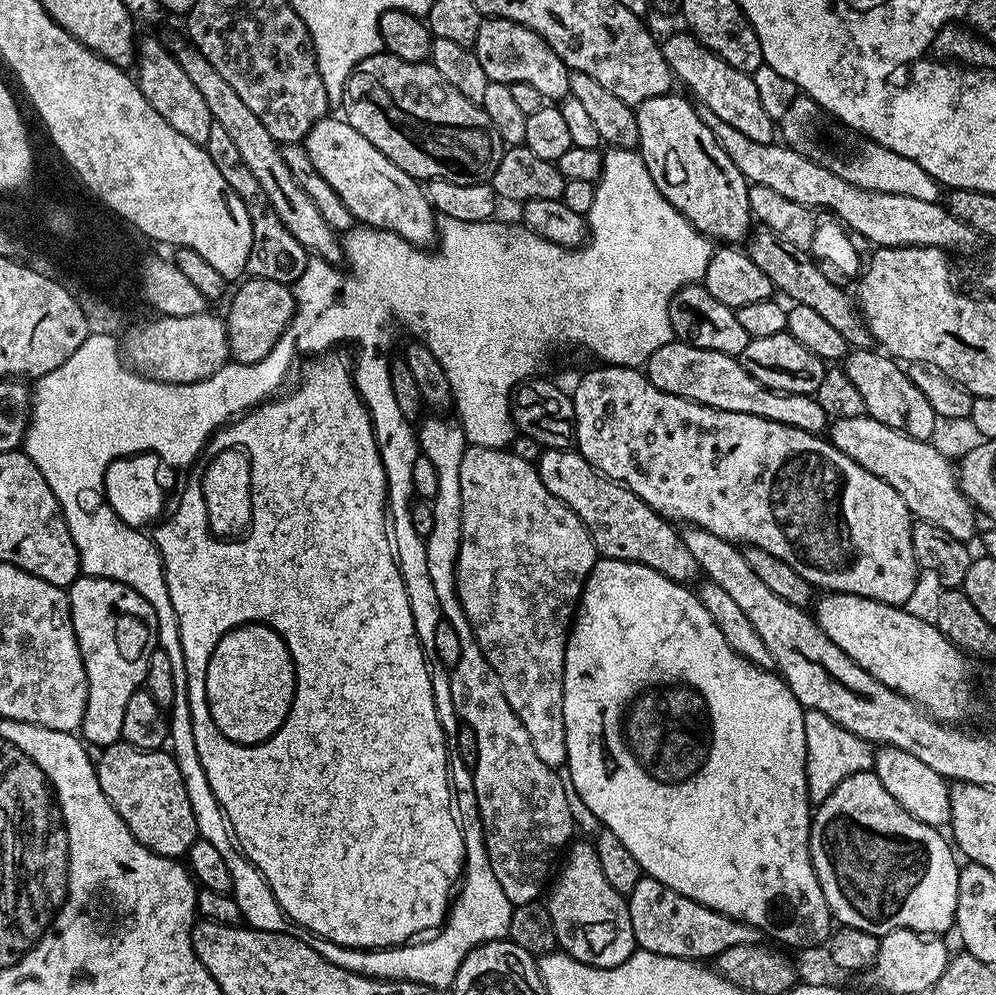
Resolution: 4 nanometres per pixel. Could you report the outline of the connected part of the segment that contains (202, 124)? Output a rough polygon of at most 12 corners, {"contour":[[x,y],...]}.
{"contour":[[139,41],[134,79],[190,142],[214,123],[169,45]]}

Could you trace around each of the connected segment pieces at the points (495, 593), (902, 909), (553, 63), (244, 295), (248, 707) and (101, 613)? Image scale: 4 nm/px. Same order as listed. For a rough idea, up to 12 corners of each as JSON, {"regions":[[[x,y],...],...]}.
{"regions":[[[465,447],[456,589],[546,766],[598,553],[503,448]],[[875,771],[812,813],[833,917],[944,934],[961,865]],[[485,19],[474,51],[489,80],[530,82],[548,102],[570,69],[543,38]],[[253,276],[231,293],[229,354],[262,362],[296,312],[291,287]],[[256,624],[208,658],[221,737],[254,742],[290,710],[284,636]],[[81,574],[66,591],[88,683],[79,735],[120,740],[158,647],[150,602]]]}

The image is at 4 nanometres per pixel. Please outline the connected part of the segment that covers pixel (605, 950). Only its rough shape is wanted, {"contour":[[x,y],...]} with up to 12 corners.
{"contour":[[595,843],[567,849],[546,907],[556,943],[613,968],[637,951]]}

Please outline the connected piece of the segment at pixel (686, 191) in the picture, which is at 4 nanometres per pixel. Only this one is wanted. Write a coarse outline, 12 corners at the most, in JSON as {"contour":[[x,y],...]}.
{"contour":[[687,95],[635,105],[654,186],[709,240],[747,241],[749,182]]}

